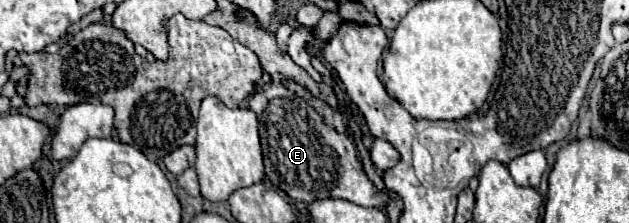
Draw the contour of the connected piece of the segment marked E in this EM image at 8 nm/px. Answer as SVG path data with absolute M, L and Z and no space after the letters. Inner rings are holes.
M270 85L266 91L254 93L250 97L250 109L258 115L260 119L260 143L262 143L262 155L264 155L264 167L266 167L266 177L282 189L288 197L310 203L314 199L348 199L356 205L362 207L380 207L386 203L386 197L380 195L374 185L368 181L362 163L358 159L358 151L354 141L348 135L340 135L334 129L326 127L322 117L306 105L304 99L288 91L284 85Z

